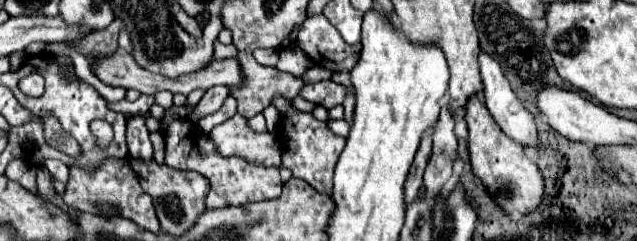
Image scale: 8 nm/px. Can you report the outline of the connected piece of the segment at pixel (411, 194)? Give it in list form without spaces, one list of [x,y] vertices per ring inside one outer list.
[[[425,132],[423,138],[421,138],[421,144],[419,144],[419,150],[417,150],[417,156],[413,160],[413,166],[411,166],[411,172],[407,176],[407,182],[405,182],[405,202],[411,204],[415,198],[417,198],[417,192],[419,192],[419,186],[421,186],[421,180],[423,180],[423,172],[425,172],[425,166],[429,162],[429,156],[431,156],[431,132]]]

